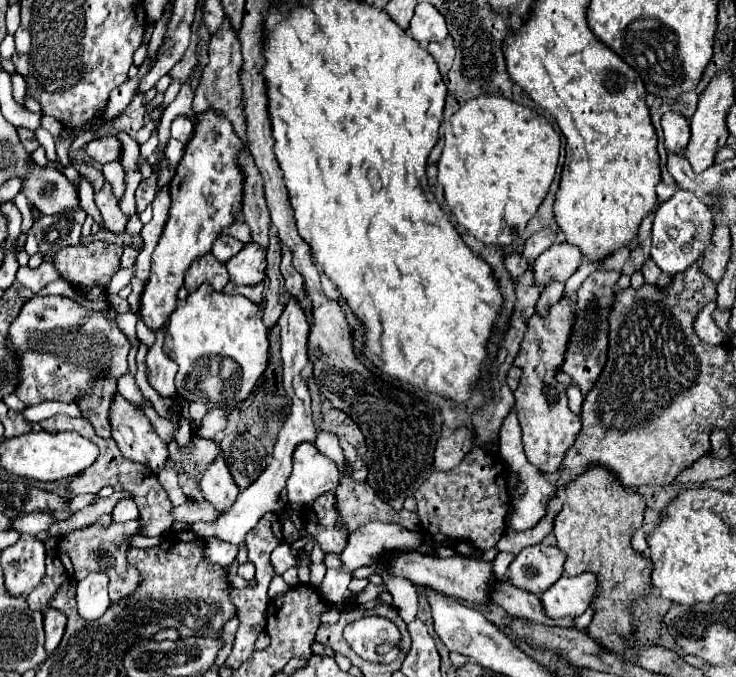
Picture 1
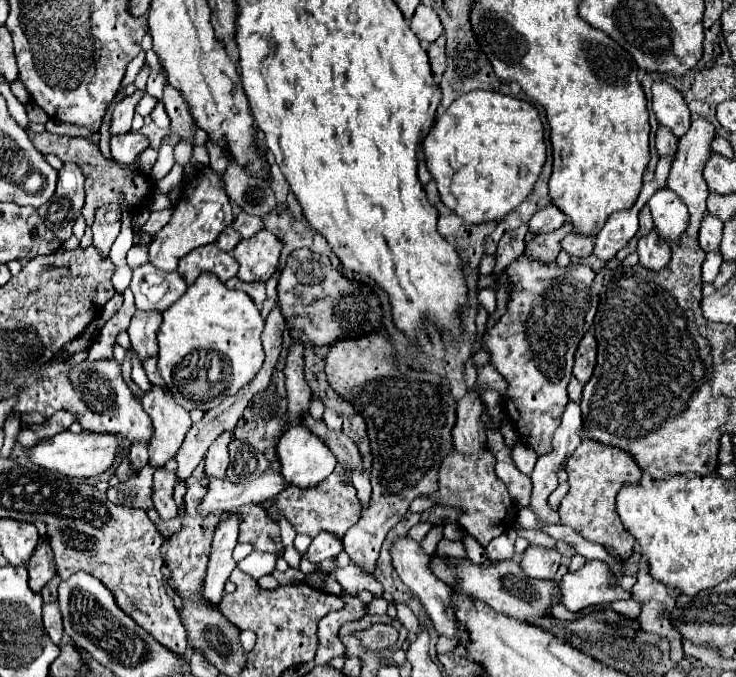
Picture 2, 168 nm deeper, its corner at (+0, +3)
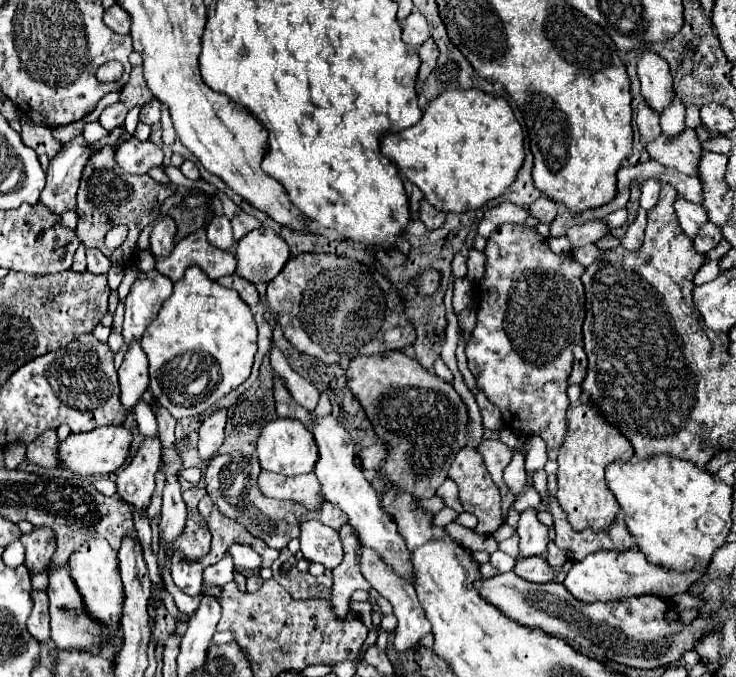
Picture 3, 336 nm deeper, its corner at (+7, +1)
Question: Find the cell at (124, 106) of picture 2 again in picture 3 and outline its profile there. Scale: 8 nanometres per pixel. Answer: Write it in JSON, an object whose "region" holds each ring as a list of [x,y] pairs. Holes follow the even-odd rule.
{"region":[[[76,137],[70,143],[62,145],[60,153],[50,161],[50,167],[46,171],[48,181],[46,189],[42,191],[40,203],[48,207],[52,215],[60,217],[68,209],[76,209],[80,175],[94,153],[94,147],[88,145],[84,137]]]}

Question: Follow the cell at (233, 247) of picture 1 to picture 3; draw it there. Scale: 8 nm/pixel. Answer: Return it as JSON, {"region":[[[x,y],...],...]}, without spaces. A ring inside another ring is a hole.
{"region":[[[214,217],[212,223],[208,225],[208,241],[218,247],[228,251],[234,245],[234,235],[232,235],[232,225],[226,217]]]}

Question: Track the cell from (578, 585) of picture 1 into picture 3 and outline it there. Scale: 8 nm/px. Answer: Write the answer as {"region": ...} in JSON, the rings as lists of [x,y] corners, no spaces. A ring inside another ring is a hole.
{"region":[[[630,549],[624,553],[592,553],[582,561],[576,561],[570,571],[566,573],[564,587],[582,603],[596,603],[596,601],[618,601],[624,597],[638,597],[638,595],[658,595],[662,599],[672,597],[676,593],[684,593],[690,583],[702,577],[702,571],[692,571],[692,575],[668,575],[662,567],[652,567],[640,555],[638,549]]]}

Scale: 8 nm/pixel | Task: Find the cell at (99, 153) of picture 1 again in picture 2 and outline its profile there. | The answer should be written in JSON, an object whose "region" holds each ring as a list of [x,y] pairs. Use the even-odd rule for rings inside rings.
{"region":[[[125,133],[125,135],[115,135],[111,137],[111,157],[117,163],[135,163],[139,161],[141,153],[149,149],[149,139],[143,137],[141,133]]]}

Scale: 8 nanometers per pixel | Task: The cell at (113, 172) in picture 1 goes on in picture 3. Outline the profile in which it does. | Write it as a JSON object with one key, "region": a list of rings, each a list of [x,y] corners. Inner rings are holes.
{"region":[[[112,263],[110,271],[108,271],[108,285],[110,285],[110,289],[116,289],[120,285],[122,277],[124,277],[124,267],[120,263]]]}

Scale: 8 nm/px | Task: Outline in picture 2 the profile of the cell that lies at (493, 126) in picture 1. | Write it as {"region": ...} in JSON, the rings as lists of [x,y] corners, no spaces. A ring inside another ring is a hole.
{"region":[[[471,91],[463,97],[457,97],[451,107],[437,117],[421,145],[427,171],[437,183],[443,205],[447,205],[467,225],[503,219],[531,193],[545,163],[543,123],[539,119],[539,111],[527,101],[519,101],[497,91]]]}

